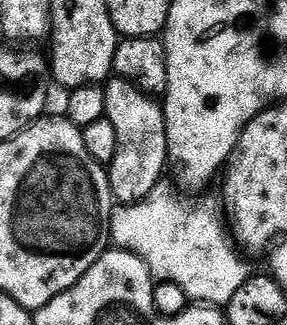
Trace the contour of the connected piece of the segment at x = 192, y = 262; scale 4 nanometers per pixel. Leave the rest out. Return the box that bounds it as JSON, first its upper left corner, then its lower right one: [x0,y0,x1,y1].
[109,197,247,307]

